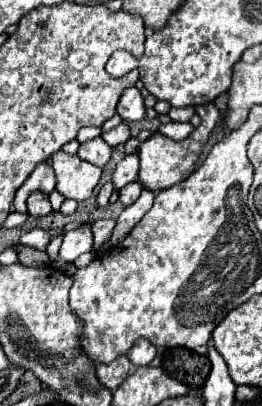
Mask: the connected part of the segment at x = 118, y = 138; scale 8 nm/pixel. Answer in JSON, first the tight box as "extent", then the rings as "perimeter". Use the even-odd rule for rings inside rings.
{"extent":[102,122,130,148],"perimeter":[[[122,122],[120,126],[116,126],[116,128],[108,130],[108,132],[102,132],[102,138],[106,140],[106,144],[116,148],[118,144],[124,144],[130,138],[130,128],[128,128],[126,122]]]}

